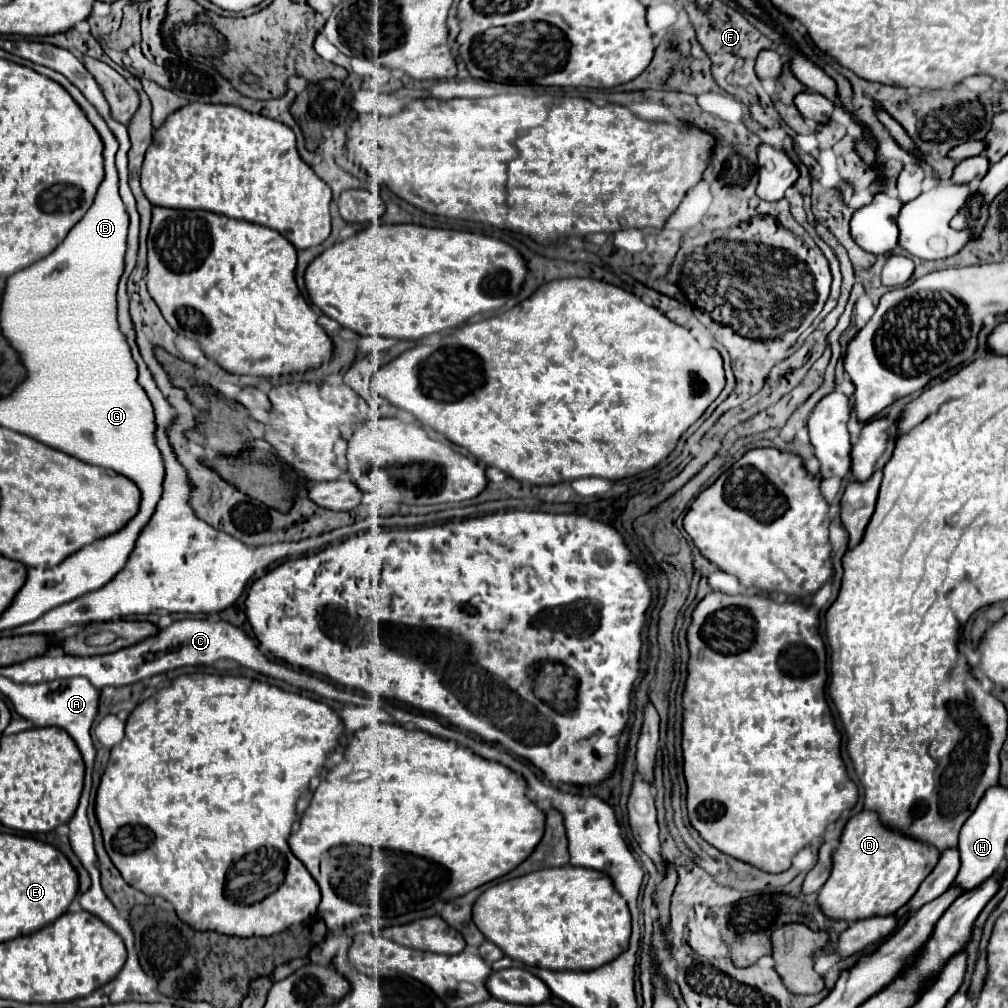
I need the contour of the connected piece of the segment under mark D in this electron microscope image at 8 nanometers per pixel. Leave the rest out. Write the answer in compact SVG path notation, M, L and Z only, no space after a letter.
M865 810L847 822L839 838L839 846L833 852L831 860L833 860L831 874L817 892L817 904L821 906L823 914L831 920L863 920L869 916L889 916L901 906L905 906L911 900L911 896L917 892L923 878L935 868L939 856L933 850L933 846L925 846L923 842L913 842L911 838L905 838L885 828L877 820L877 814Z

